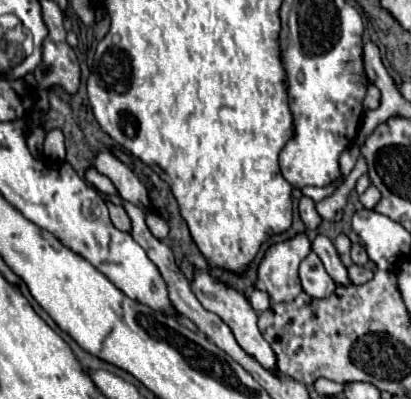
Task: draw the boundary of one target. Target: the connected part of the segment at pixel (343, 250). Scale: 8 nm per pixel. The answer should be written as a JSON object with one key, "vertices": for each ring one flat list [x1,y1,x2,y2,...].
{"vertices":[[339,234,339,236,335,238,335,248,337,248,339,256,341,256,341,262,343,262,345,266,351,266,351,264,353,264,353,262,351,262,351,258,349,258,351,242,349,242,349,238,347,238,345,234]]}

